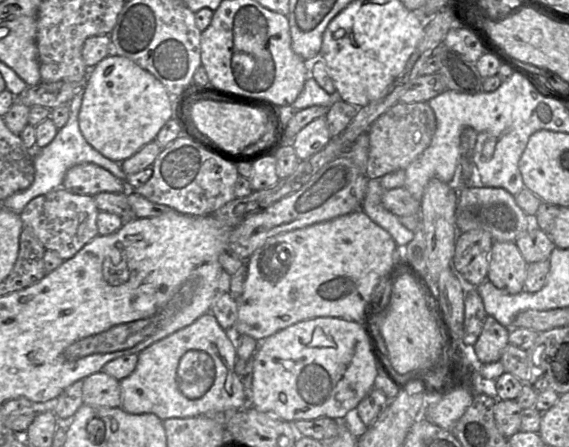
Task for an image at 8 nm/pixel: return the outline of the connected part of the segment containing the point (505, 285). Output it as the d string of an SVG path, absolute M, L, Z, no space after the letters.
M494 241L490 254L487 279L507 294L524 290L528 263L515 242Z

